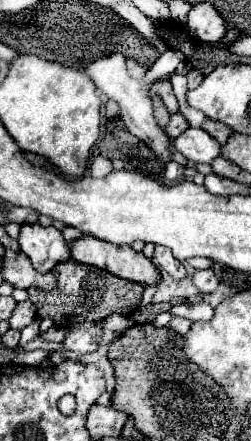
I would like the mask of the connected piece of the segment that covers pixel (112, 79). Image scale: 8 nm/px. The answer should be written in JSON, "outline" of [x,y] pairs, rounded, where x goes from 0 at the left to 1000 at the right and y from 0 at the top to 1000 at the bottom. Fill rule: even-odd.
{"outline":[[[665,111],[618,143],[610,152],[586,161],[586,170],[570,175],[570,181],[530,179],[514,175],[514,166],[502,152],[502,129],[482,120],[458,120],[458,125],[426,125],[426,129],[394,129],[378,134],[371,143],[347,143],[323,152],[323,161],[339,161],[371,184],[378,193],[394,197],[394,206],[410,206],[434,224],[450,224],[466,238],[474,238],[474,261],[506,288],[514,302],[530,302],[538,311],[554,311],[625,356],[625,365],[641,370],[673,370],[681,365],[681,338],[673,338],[673,311],[657,306],[657,297],[625,283],[618,265],[610,265],[610,247],[602,247],[602,224],[594,224],[594,197],[618,179],[665,170],[665,166],[689,166],[697,152],[713,147],[713,138],[737,134],[737,125],[705,111]]]}

